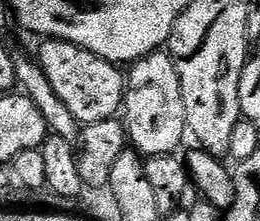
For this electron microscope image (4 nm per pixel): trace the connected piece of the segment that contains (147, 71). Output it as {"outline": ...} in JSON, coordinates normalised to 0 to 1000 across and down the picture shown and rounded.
{"outline":[[[608,226],[577,253],[492,294],[488,308],[488,412],[473,475],[477,575],[488,584],[488,633],[508,683],[542,715],[665,706],[692,661],[696,629],[719,615],[712,575],[712,484],[704,480],[704,389],[688,371],[688,317],[673,299],[662,249],[646,231]]]}

